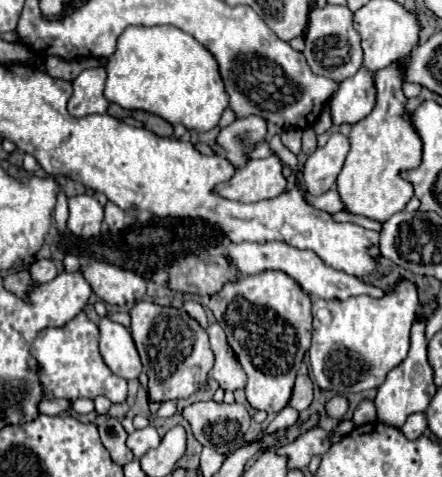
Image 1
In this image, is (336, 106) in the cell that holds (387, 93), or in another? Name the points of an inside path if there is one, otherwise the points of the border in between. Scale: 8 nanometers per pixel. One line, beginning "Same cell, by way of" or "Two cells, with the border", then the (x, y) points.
Two cells, with the border (352, 126), (354, 125), (354, 123), (358, 123), (360, 119), (364, 119), (366, 115), (369, 115), (376, 106), (377, 89), (374, 74)

